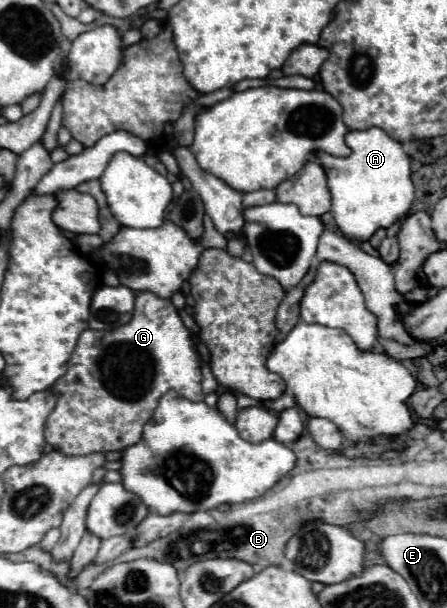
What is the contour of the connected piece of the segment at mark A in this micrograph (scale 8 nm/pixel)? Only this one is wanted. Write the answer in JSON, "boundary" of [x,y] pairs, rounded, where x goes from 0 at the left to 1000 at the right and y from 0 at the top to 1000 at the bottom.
{"boundary":[[[852,211],[785,214],[772,224],[772,237],[785,243],[776,260],[705,250],[732,286],[732,306],[740,316],[740,352],[758,378],[790,395],[821,395],[830,382],[870,375],[888,362],[906,362],[928,309],[919,299],[915,257],[902,250],[888,230],[875,230]]]}

